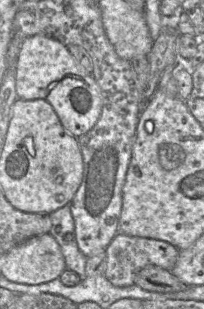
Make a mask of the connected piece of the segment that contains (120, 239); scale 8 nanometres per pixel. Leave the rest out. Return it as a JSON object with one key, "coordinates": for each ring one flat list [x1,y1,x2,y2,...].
{"coordinates":[[118,232,105,249,103,275,116,287,134,285,136,274,148,265,171,271,180,250,172,244,151,238,128,236]]}

